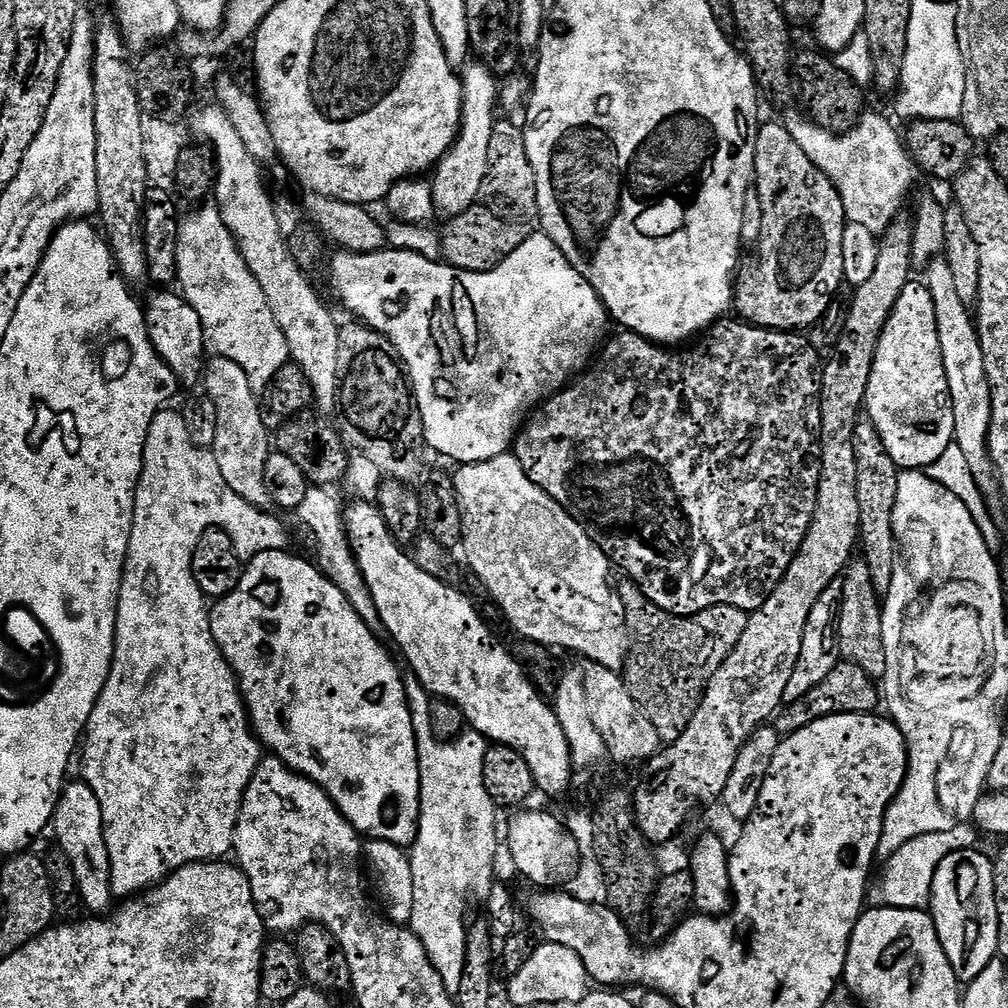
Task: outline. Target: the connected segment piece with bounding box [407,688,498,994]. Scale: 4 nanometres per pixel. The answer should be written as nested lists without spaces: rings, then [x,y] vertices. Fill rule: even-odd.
[[[413,688],[407,691],[408,705],[411,712],[412,726],[416,735],[416,749],[418,750],[418,766],[420,767],[420,817],[416,823],[416,839],[410,845],[410,874],[413,878],[413,910],[412,919],[410,921],[410,931],[420,940],[422,946],[434,970],[438,973],[442,980],[442,986],[450,994],[456,994],[460,991],[460,979],[462,978],[462,970],[464,969],[464,958],[466,952],[466,942],[468,941],[468,925],[470,923],[470,915],[468,916],[468,895],[472,892],[475,884],[480,884],[488,876],[488,871],[492,868],[492,855],[496,852],[496,815],[498,809],[496,803],[490,798],[490,794],[486,794],[486,786],[482,778],[482,766],[484,759],[490,747],[489,741],[475,730],[465,730],[451,742],[441,742],[436,739],[436,735],[430,730],[429,706],[431,704],[431,695],[421,688]]]

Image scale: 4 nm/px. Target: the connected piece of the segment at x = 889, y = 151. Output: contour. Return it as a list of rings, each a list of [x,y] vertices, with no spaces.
[[[865,111],[859,123],[849,132],[839,134],[826,130],[811,119],[792,116],[786,120],[788,133],[802,146],[806,158],[814,162],[830,178],[838,190],[847,223],[866,226],[875,234],[883,234],[901,215],[900,207],[908,191],[916,184],[918,169],[912,161],[901,133],[884,116]]]

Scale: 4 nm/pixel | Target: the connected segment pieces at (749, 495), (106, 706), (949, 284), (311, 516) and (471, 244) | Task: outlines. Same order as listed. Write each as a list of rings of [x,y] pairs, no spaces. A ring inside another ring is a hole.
[[[721,318],[707,329],[708,341],[701,346],[697,352],[684,352],[679,356],[679,351],[669,350],[653,341],[639,336],[636,332],[627,330],[617,331],[617,336],[612,341],[599,349],[594,363],[579,378],[573,379],[571,383],[560,389],[555,396],[549,396],[535,412],[532,413],[525,427],[521,428],[514,441],[514,455],[522,466],[522,470],[540,487],[554,502],[562,505],[572,517],[586,530],[586,534],[595,544],[608,555],[609,561],[616,564],[624,571],[623,575],[632,580],[642,590],[642,594],[654,606],[658,606],[671,616],[693,616],[707,608],[713,608],[719,604],[734,606],[746,613],[753,613],[766,602],[766,598],[782,582],[790,562],[798,554],[802,542],[806,538],[806,530],[810,530],[810,522],[814,518],[816,499],[818,498],[818,486],[820,485],[820,431],[822,430],[822,414],[820,413],[820,373],[822,371],[822,360],[816,357],[816,348],[807,340],[807,335],[799,331],[777,332],[774,328],[760,328],[757,324],[749,324],[739,318]]]
[[[157,411],[156,417],[150,422],[150,430],[146,434],[146,442],[144,443],[144,465],[142,466],[142,474],[140,480],[136,484],[136,501],[134,502],[134,514],[132,515],[132,533],[130,534],[130,542],[128,543],[128,553],[126,554],[126,562],[124,563],[124,577],[120,580],[120,597],[116,599],[116,645],[114,646],[114,658],[110,666],[110,674],[106,678],[106,684],[102,686],[100,697],[96,700],[94,710],[90,714],[88,724],[84,727],[84,735],[82,737],[82,752],[84,748],[84,776],[83,783],[90,786],[90,790],[94,790],[94,794],[98,798],[98,806],[102,806],[102,822],[104,823],[104,845],[110,854],[110,870],[112,871],[112,894],[116,898],[132,898],[137,894],[143,893],[145,890],[157,885],[165,876],[171,876],[177,872],[179,868],[184,868],[187,864],[203,864],[205,862],[216,862],[221,858],[227,857],[232,852],[232,839],[234,838],[234,830],[236,829],[236,818],[240,812],[240,802],[244,797],[246,786],[256,767],[260,765],[262,759],[262,745],[255,732],[252,731],[251,723],[248,719],[248,710],[244,707],[244,700],[240,694],[240,685],[236,683],[236,677],[232,675],[232,668],[224,661],[224,656],[220,652],[220,647],[216,645],[216,639],[212,633],[212,618],[209,609],[204,608],[206,597],[204,592],[198,586],[198,582],[194,582],[192,577],[192,555],[194,554],[194,546],[196,539],[200,537],[201,532],[206,526],[219,526],[227,532],[230,542],[234,542],[234,550],[238,554],[238,558],[242,562],[253,560],[258,554],[263,552],[283,552],[289,547],[288,532],[284,529],[284,524],[276,516],[271,516],[271,511],[263,508],[255,508],[250,502],[246,502],[242,498],[238,498],[238,494],[228,491],[228,487],[224,483],[224,479],[220,477],[218,470],[218,462],[216,456],[207,448],[196,448],[194,442],[189,436],[189,431],[186,430],[186,422],[183,415],[179,411],[164,412]]]
[[[942,258],[929,260],[926,265],[928,273],[922,276],[923,283],[928,285],[930,298],[934,298],[934,314],[938,322],[938,342],[942,346],[942,362],[946,370],[946,382],[950,386],[950,398],[952,399],[952,409],[954,410],[954,443],[962,449],[962,454],[966,454],[966,463],[974,474],[976,483],[981,489],[988,490],[994,484],[994,469],[992,459],[988,456],[988,431],[992,428],[992,391],[990,382],[986,378],[986,366],[984,365],[984,355],[980,345],[980,333],[976,330],[976,322],[969,305],[958,298],[956,287],[954,287],[954,277],[950,275],[950,266]]]
[[[320,486],[309,487],[302,502],[296,509],[299,522],[312,534],[319,550],[320,558],[324,562],[322,570],[329,580],[332,580],[344,596],[348,603],[359,615],[373,633],[377,636],[383,633],[383,624],[380,620],[373,599],[370,598],[369,590],[365,582],[359,576],[359,568],[355,561],[355,556],[348,545],[347,533],[343,526],[343,511],[341,505],[338,506],[337,500],[327,489]]]
[[[473,206],[462,214],[451,217],[439,233],[442,260],[445,265],[467,272],[489,272],[497,268],[526,238],[530,232],[523,223],[498,218],[490,210]]]

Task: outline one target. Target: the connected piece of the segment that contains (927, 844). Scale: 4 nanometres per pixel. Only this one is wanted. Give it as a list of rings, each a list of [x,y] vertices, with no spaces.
[[[967,823],[954,826],[954,830],[938,830],[938,834],[922,834],[922,838],[906,842],[906,846],[894,850],[894,854],[890,854],[890,858],[879,865],[874,879],[868,885],[867,903],[873,908],[901,908],[919,912],[931,909],[934,874],[938,874],[942,858],[950,858],[950,854],[955,852],[975,849],[976,836],[977,829]]]

